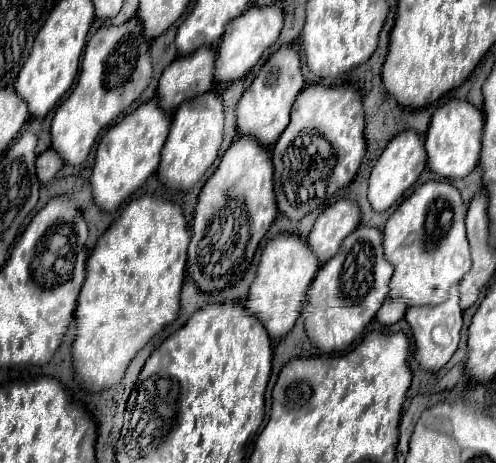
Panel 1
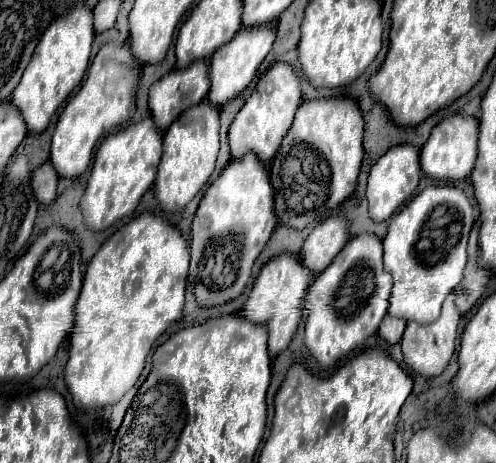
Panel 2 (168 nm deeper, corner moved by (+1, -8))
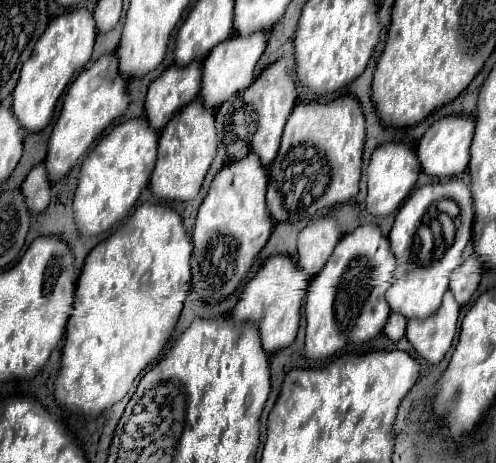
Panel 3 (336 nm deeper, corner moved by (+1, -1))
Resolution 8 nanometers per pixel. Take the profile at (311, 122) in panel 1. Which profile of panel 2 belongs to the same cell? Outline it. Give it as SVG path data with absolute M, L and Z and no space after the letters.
M320 98L302 102L298 108L290 130L286 132L278 154L270 164L270 180L274 188L274 206L276 216L282 224L302 230L310 222L324 220L330 210L340 206L354 190L364 158L362 148L362 134L364 134L364 118L358 108L358 102L352 98Z

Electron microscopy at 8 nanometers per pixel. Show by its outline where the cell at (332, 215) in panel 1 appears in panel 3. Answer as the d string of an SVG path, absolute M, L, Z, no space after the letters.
M322 217L308 223L298 235L298 265L308 277L314 277L332 255L342 231L334 217Z

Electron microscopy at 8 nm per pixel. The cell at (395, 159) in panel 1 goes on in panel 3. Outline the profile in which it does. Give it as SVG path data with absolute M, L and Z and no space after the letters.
M384 143L380 145L370 159L368 165L368 197L366 197L366 209L374 217L390 215L400 207L400 203L410 195L410 189L414 187L416 179L420 175L420 165L416 151L410 149L404 143Z

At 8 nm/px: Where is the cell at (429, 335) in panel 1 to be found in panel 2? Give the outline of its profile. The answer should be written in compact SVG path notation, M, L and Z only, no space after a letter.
M452 292L442 306L442 314L438 320L434 320L432 324L416 324L416 322L408 322L406 324L406 332L402 338L402 352L404 352L404 360L406 364L422 374L424 378L432 378L432 376L440 376L444 372L444 368L448 366L448 360L452 358L454 350L456 350L456 334L458 334L458 322L460 322L460 312L454 306L454 298L456 294Z

